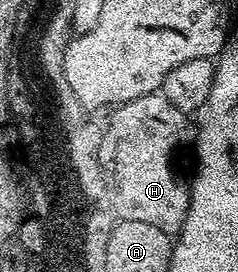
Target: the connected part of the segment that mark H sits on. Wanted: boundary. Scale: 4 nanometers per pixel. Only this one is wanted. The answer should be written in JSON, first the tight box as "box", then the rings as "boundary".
{"box":[101,92,191,235],"boundary":[[[160,92],[131,99],[126,105],[113,121],[101,149],[101,160],[110,175],[110,184],[114,185],[110,196],[117,203],[117,210],[125,215],[125,221],[151,223],[159,231],[176,235],[189,210],[190,182],[186,174],[181,174],[177,160],[181,148],[191,141],[190,118]]]}

